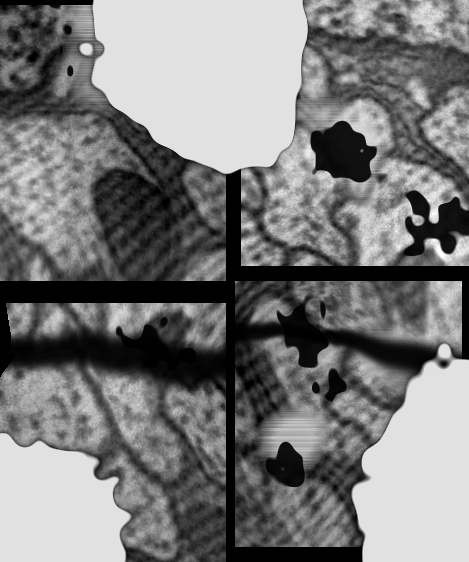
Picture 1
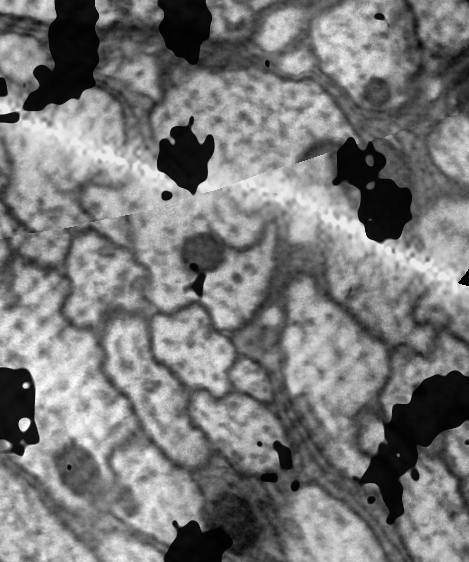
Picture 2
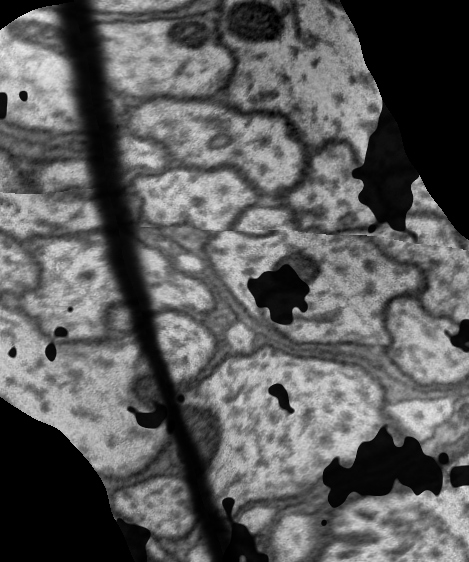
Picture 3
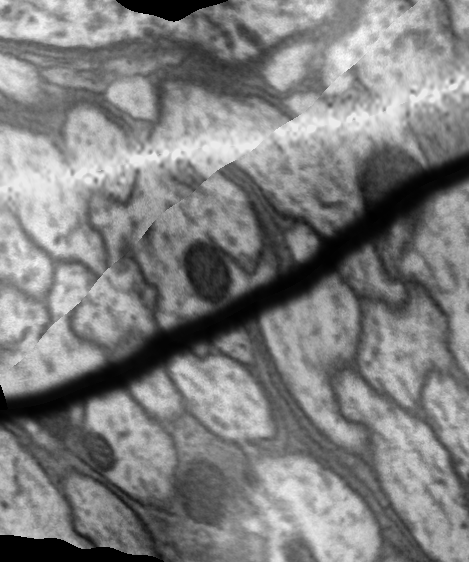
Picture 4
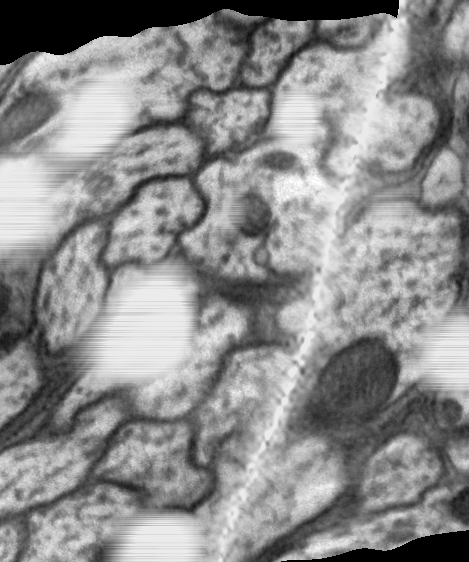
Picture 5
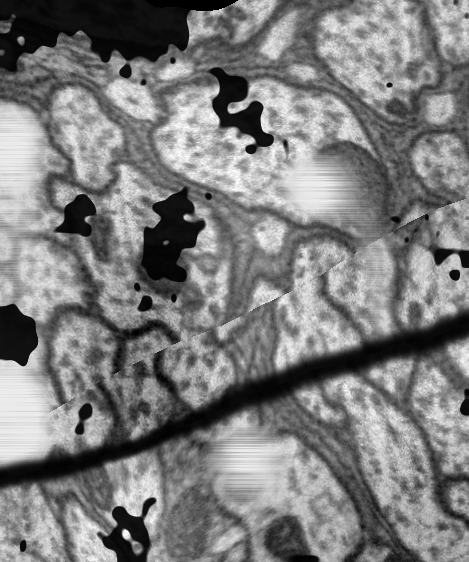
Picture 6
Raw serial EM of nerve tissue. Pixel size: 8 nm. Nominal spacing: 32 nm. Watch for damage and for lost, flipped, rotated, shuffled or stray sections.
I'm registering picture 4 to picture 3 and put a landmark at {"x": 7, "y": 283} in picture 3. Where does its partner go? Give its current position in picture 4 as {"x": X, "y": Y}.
{"x": 455, "y": 394}

